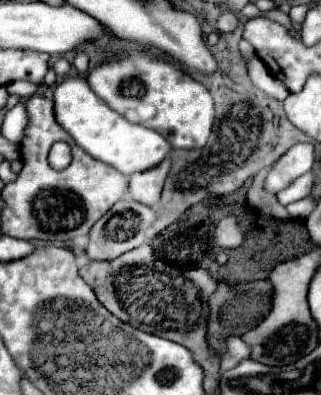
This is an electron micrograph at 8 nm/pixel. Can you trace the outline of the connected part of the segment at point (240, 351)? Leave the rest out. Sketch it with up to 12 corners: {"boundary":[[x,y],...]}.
{"boundary":[[229,337],[221,357],[221,373],[249,357],[241,337]]}

